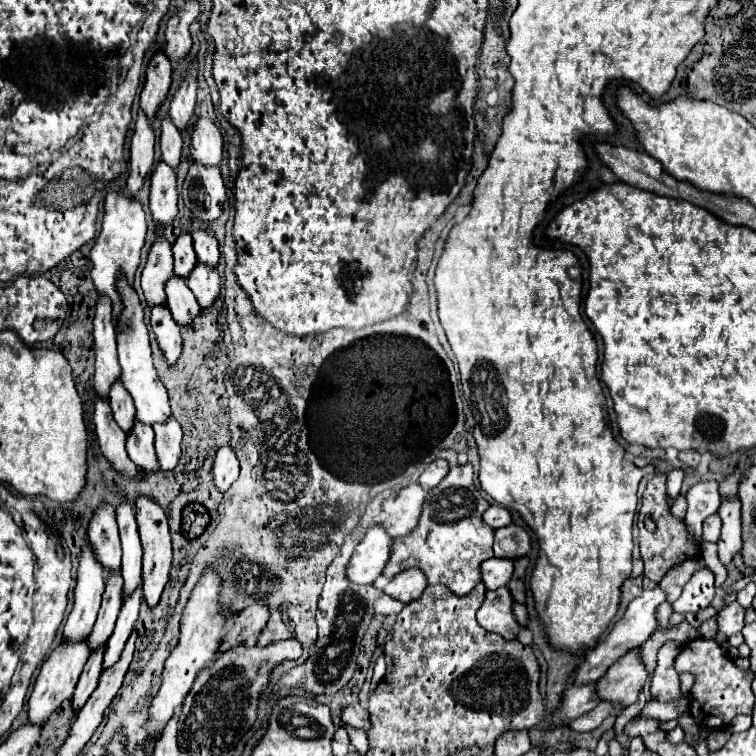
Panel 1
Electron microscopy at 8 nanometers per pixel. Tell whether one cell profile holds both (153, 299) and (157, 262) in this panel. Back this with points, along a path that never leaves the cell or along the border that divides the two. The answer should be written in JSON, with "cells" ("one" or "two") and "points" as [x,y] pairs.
{"cells":"one","points":[[154,280]]}

